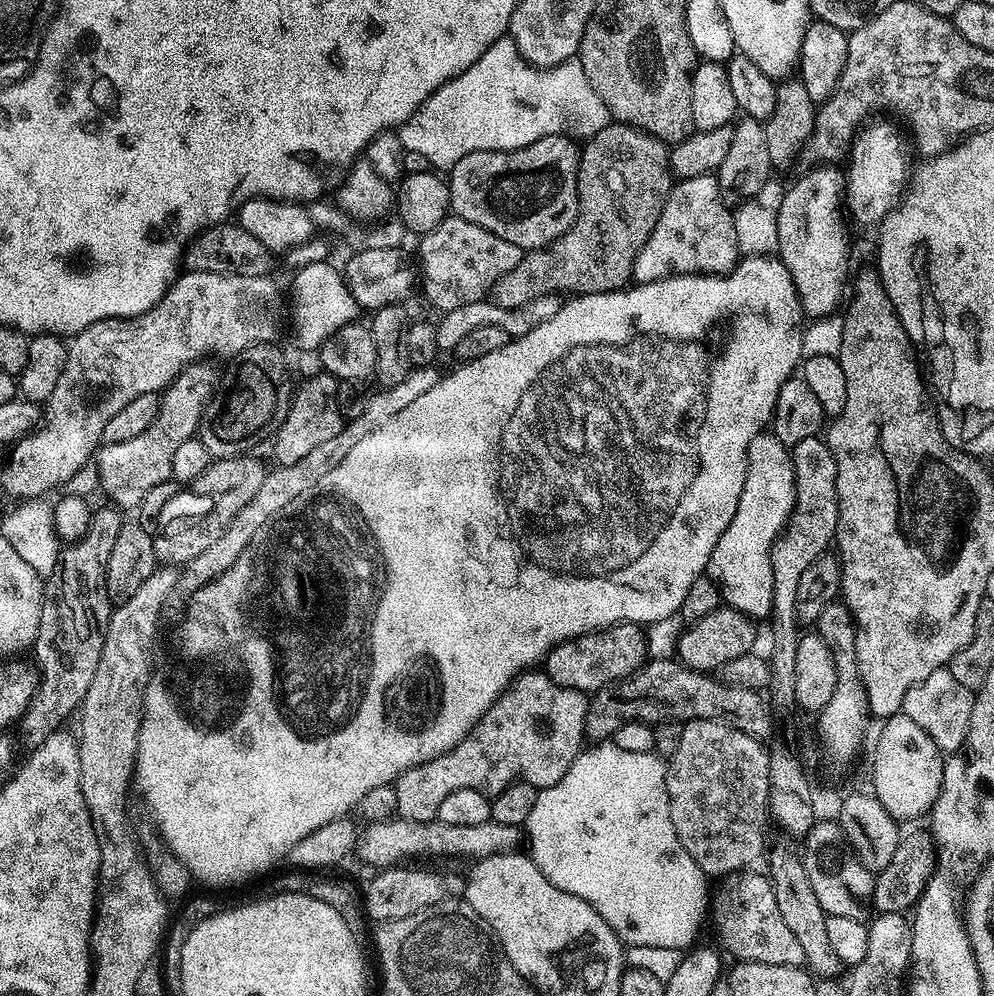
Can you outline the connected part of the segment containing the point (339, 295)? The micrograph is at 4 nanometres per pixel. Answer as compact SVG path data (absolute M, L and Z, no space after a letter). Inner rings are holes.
M327 259L305 263L296 272L290 292L290 324L296 327L296 344L306 351L315 353L320 345L342 326L353 323L362 312L352 289L344 279L341 269L328 264Z

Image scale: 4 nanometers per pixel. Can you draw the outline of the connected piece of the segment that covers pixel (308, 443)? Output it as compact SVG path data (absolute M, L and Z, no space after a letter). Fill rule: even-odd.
M317 371L317 376L312 376L304 385L297 387L292 394L292 401L288 407L286 418L277 430L271 441L272 452L276 455L275 463L281 468L294 466L301 458L306 458L310 450L316 449L322 442L334 438L338 430L342 430L346 417L340 413L338 406L338 386L340 381L326 371Z

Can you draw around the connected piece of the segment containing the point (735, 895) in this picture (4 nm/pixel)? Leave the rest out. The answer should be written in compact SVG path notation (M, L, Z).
M741 870L729 872L728 875L719 877L710 892L710 924L716 927L716 936L724 943L723 951L736 956L737 961L749 960L750 962L766 962L770 966L801 967L804 964L802 946L798 946L798 938L790 934L786 921L776 905L776 895L772 889L771 879L763 871Z

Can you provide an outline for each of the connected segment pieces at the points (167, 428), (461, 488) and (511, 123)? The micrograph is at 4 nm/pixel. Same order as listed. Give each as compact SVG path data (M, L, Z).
M197 362L179 372L172 383L160 396L160 413L158 418L142 434L129 438L126 442L104 444L97 451L94 461L100 475L99 491L109 496L113 505L121 509L135 509L160 484L172 480L174 453L178 445L197 435L204 407L212 397L218 383L218 372L211 368L211 363Z
M764 255L764 256L750 256L750 257L747 257L747 258L744 258L744 259L741 259L741 261L740 261L740 263L739 263L739 264L737 264L737 266L736 266L736 269L734 269L734 271L732 271L732 272L727 272L727 274L725 274L725 276L671 276L671 277L670 277L670 278L666 278L666 279L665 279L665 280L659 280L659 281L658 281L658 282L650 282L650 283L649 283L649 284L636 284L636 285L635 285L635 286L628 286L628 287L625 287L625 288L624 288L624 289L623 289L623 290L617 290L617 291L615 291L615 292L589 292L589 293L587 293L587 294L580 294L580 295L577 295L577 296L576 296L576 297L575 297L575 298L572 298L572 299L569 299L569 300L572 300L572 301L570 301L570 302L569 302L569 304L568 304L568 301L567 301L567 302L564 302L564 303L561 303L561 306L560 306L560 309L559 309L559 310L558 310L558 311L556 311L556 313L554 313L554 315L553 315L553 316L551 316L551 317L550 317L550 318L546 318L546 319L545 319L545 320L544 320L544 321L542 321L542 323L541 323L541 324L539 324L539 325L538 325L538 326L534 326L534 330L530 330L530 334L526 334L526 335L525 335L525 336L517 336L517 337L515 337L515 338L512 338L512 339L509 339L509 342L508 342L508 344L507 344L507 345L506 345L506 346L502 346L502 347L501 347L501 348L499 348L499 349L498 349L498 350L494 350L494 354L486 354L486 355L485 355L485 356L483 356L483 357L482 357L482 358L478 358L478 359L477 359L477 360L469 360L469 361L467 361L467 362L464 362L464 363L461 363L461 364L460 364L460 365L459 365L459 366L456 366L456 367L460 367L460 368L456 368L456 369L454 369L454 370L453 370L453 372L452 372L452 373L450 373L450 374L449 374L449 376L447 376L447 374L444 374L444 375L441 375L441 378L440 378L440 380L439 380L439 381L438 381L438 382L437 382L437 383L436 383L436 384L435 384L435 385L434 385L434 386L430 386L430 390L426 390L426 394L422 394L422 395L420 395L420 397L419 397L419 398L418 398L418 399L417 399L417 400L415 400L415 402L410 402L410 406L405 406L405 408L404 408L404 409L402 409L402 411L400 411L400 413L399 413L399 414L394 414L394 418L390 418L390 422L386 422L386 426L378 426L378 430L373 430L373 432L371 432L371 434L366 434L366 438L361 438L361 440L359 440L359 442L358 442L358 443L356 443L356 444L355 444L355 446L354 446L354 447L352 447L352 449L350 449L350 454L346 454L346 458L342 458L342 462L338 462L338 466L334 466L334 470L330 470L330 474L326 474L326 475L325 475L325 476L324 476L324 477L322 477L322 479L321 479L321 480L320 480L320 481L319 481L319 482L317 482L317 484L316 484L316 485L314 485L314 486L313 486L313 488L312 488L312 490L311 490L311 492L309 492L309 493L308 493L308 495L307 495L307 496L305 496L305 497L303 497L303 498L301 498L301 499L299 499L299 500L295 500L295 501L294 501L294 502L290 502L290 503L289 503L289 504L288 504L288 509L287 509L287 510L286 510L286 512L285 512L285 513L284 513L284 514L281 514L281 515L280 515L280 520L275 520L275 522L273 522L273 524L272 524L272 528L268 528L268 529L267 529L267 530L266 530L266 542L265 542L265 544L264 544L264 549L265 549L265 551L264 551L264 556L316 556L316 568L320 568L320 560L324 560L324 568L332 568L332 616L312 616L312 632L316 632L316 688L296 688L296 696L292 696L292 700L296 700L296 704L288 704L288 708L284 708L284 720L264 720L264 732L236 732L236 728L232 728L232 732L228 732L228 736L216 736L216 737L215 737L215 738L206 738L206 737L204 737L204 736L200 736L200 735L198 735L198 734L193 734L193 732L191 732L191 731L190 731L190 730L186 730L186 726L185 726L185 725L184 725L184 724L183 724L183 722L181 722L181 721L180 721L180 719L178 719L178 718L177 718L177 717L176 717L176 715L174 715L174 714L170 714L170 713L169 713L169 712L167 712L167 711L166 711L166 710L164 710L164 711L161 711L161 716L159 716L159 714L158 714L158 713L156 713L156 708L158 708L158 702L157 702L157 701L156 701L156 700L155 700L155 699L154 699L154 698L144 698L144 723L143 723L143 725L142 725L142 742L141 742L141 743L140 743L140 745L138 745L138 746L137 746L137 747L136 747L136 770L135 770L135 773L134 773L134 784L135 784L135 787L137 787L137 786L138 786L138 787L140 787L140 792L141 792L141 794L142 794L142 795L144 795L144 800L145 800L145 802L146 802L146 803L148 803L148 804L149 804L149 806L150 806L150 807L152 807L152 816L153 816L153 818L154 818L154 819L156 819L156 821L154 821L154 824L155 824L155 827L156 827L156 828L157 828L157 829L158 829L158 831L159 831L159 833L160 833L160 835L161 835L161 837L162 837L162 839L163 839L163 841L164 841L164 843L165 843L165 844L167 844L167 846L168 846L168 849L170 849L170 850L171 850L171 852L173 852L173 853L174 853L174 855L175 855L175 856L176 856L176 857L178 857L178 858L179 858L179 860L181 860L181 861L182 861L182 863L183 863L183 864L184 864L184 865L186 865L186 866L187 866L187 867L188 867L188 871L189 871L189 872L191 872L191 873L192 873L192 875L193 875L193 877L195 877L195 879L196 879L196 880L197 880L197 881L200 881L200 880L205 880L205 882L206 882L206 883L208 883L208 884L236 884L236 883L238 883L238 882L239 882L239 880L248 880L248 879L250 879L250 878L251 878L251 876L252 876L252 875L254 875L254 874L255 874L255 872L264 872L264 871L266 871L266 870L267 870L267 868L268 868L268 867L270 867L270 866L271 866L271 864L276 864L276 863L278 863L278 862L279 862L279 860L280 860L280 859L282 859L282 858L283 858L283 856L284 856L284 859L285 859L285 857L287 857L287 856L288 856L288 855L289 855L289 853L291 853L291 850L292 850L292 847L293 847L293 846L295 846L295 844L297 844L297 842L299 842L299 840L300 840L300 839L302 839L302 837L303 837L303 836L308 836L308 835L310 835L310 834L311 834L311 833L312 833L312 832L313 832L313 831L314 831L314 830L318 830L318 829L319 829L319 828L321 828L321 827L322 827L322 826L326 826L326 825L327 825L327 824L329 824L329 822L331 822L331 820L338 820L338 819L341 819L341 818L344 818L344 817L347 817L347 816L348 816L348 815L349 815L349 813L348 813L348 811L350 811L350 810L351 810L351 808L352 808L352 811L353 811L353 809L355 809L355 808L356 808L356 807L357 807L357 805L359 805L359 802L360 802L360 800L361 800L361 799L362 799L362 797L363 797L363 796L365 796L365 795L366 795L366 794L370 794L370 790L378 790L378 786L386 786L386 785L387 785L387 784L392 784L392 783L393 783L393 782L396 782L396 779L397 779L397 780L398 780L398 781L399 781L399 780L400 780L400 779L401 779L401 777L403 777L403 775L404 775L404 772L405 772L405 771L406 771L406 770L410 770L410 769L411 769L411 768L413 768L413 767L414 767L414 766L418 766L418 765L419 765L419 764L425 764L425 763L426 763L426 762L430 762L430 761L431 761L431 760L433 760L433 759L434 759L434 758L438 758L438 757L439 757L439 756L441 756L441 755L442 755L442 754L446 754L446 753L447 753L447 752L448 752L448 751L449 751L449 750L451 750L451 749L452 749L452 748L453 748L453 747L454 747L454 746L458 746L458 742L462 742L462 738L466 738L466 734L467 734L467 733L468 733L468 732L469 732L469 730L471 730L471 729L472 729L472 728L473 728L473 726L475 726L475 724L476 724L476 723L477 723L477 722L478 722L478 721L479 721L479 720L481 720L481 719L482 719L482 717L484 717L484 712L485 712L485 711L486 711L486 710L490 710L490 709L491 709L491 708L492 708L492 706L493 706L493 704L495 704L495 703L496 703L496 700L497 700L497 698L499 698L499 697L500 697L500 695L502 695L502 694L503 694L503 692L505 692L505 690L506 690L506 689L507 689L507 688L508 688L508 686L509 686L509 684L511 684L511 683L512 683L512 681L513 681L513 680L515 680L515 679L516 679L516 677L517 677L517 676L519 676L519 675L520 675L520 673L522 673L522 672L526 672L526 671L529 671L529 670L532 670L532 669L535 669L535 668L536 668L536 667L537 667L537 665L539 665L539 664L540 664L540 663L541 663L541 661L543 661L543 660L544 660L544 659L545 659L545 657L547 657L547 655L548 655L548 653L549 653L549 652L551 652L551 651L552 651L552 649L554 649L554 648L557 648L557 647L558 647L558 645L559 645L559 644L561 644L561 643L562 643L562 642L566 642L566 641L567 641L567 640L573 640L573 639L574 639L574 638L578 638L578 637L579 637L579 636L585 636L585 634L586 634L586 633L587 633L587 632L601 632L601 631L602 631L602 630L603 630L603 628L608 628L608 627L609 627L609 626L610 626L610 625L612 625L612 624L638 624L638 625L641 625L641 626L647 626L647 625L650 625L650 624L653 624L653 623L654 623L654 622L658 622L658 618L666 618L666 617L667 617L667 616L674 616L674 615L677 615L677 613L679 613L679 611L680 611L680 607L681 607L681 606L682 606L682 598L686 598L686 593L687 593L687 592L688 592L688 591L689 591L689 590L690 590L690 586L694 586L694 582L695 582L695 581L696 581L696 579L698 579L698 577L700 577L700 576L702 576L702 575L705 575L705 573L707 573L707 570L708 570L708 563L709 563L709 562L710 562L710 554L714 554L714 546L718 546L718 538L722 538L722 530L726 530L726 526L730 526L730 518L734 518L734 510L738 510L738 498L742 498L742 486L743 486L743 485L744 485L744 479L745 479L745 478L746 478L746 470L747 470L747 469L748 469L748 447L749 447L749 446L750 446L750 442L751 442L751 441L752 441L752 439L753 439L753 438L755 438L755 437L756 437L756 436L758 436L758 435L760 435L760 433L761 433L761 432L763 432L763 431L765 431L765 429L767 429L767 428L768 428L768 427L769 427L769 425L771 425L771 424L772 424L772 423L773 423L773 412L774 412L774 410L775 410L775 404L776 404L776 399L777 399L777 398L778 398L778 394L779 394L779 391L780 391L780 390L782 390L782 386L783 386L783 384L784 384L784 383L786 383L786 381L787 381L787 380L788 380L788 379L790 379L790 378L792 378L792 377L793 377L793 376L794 376L794 373L795 373L795 372L796 372L796 371L797 371L797 368L798 368L798 365L799 365L799 364L800 364L800 363L801 363L801 360L802 360L802 355L801 355L801 350L802 350L802 342L801 342L801 341L800 341L800 335L801 335L801 331L802 331L802 309L801 309L801 306L800 306L800 299L798 299L798 298L797 298L797 296L796 296L796 287L795 287L795 286L794 286L794 282L793 282L793 281L792 281L792 279L791 279L791 278L790 278L790 274L789 274L789 273L788 273L788 271L787 271L787 270L786 270L786 266L785 266L785 265L784 265L784 264L783 264L783 262L782 262L782 261L780 261L780 260L779 260L779 259L778 259L778 258L773 258L773 257L772 257L772 256L771 256L771 255Z
M506 34L495 40L474 66L443 84L407 122L400 125L398 135L405 152L423 154L433 169L448 170L466 158L466 154L509 152L530 146L530 142L538 142L538 138L547 136L587 138L598 134L598 130L609 122L608 107L598 94L594 94L594 86L590 86L590 78L586 78L586 70L582 70L579 58L566 60L552 68L536 68L524 59L511 36Z

